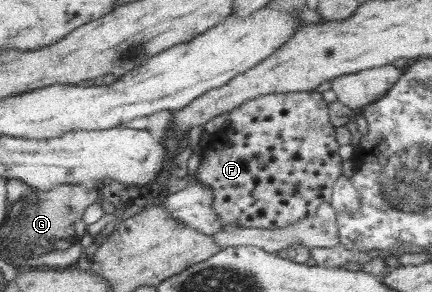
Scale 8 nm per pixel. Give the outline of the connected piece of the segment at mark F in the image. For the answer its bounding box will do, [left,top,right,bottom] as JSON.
[197,91,342,232]

